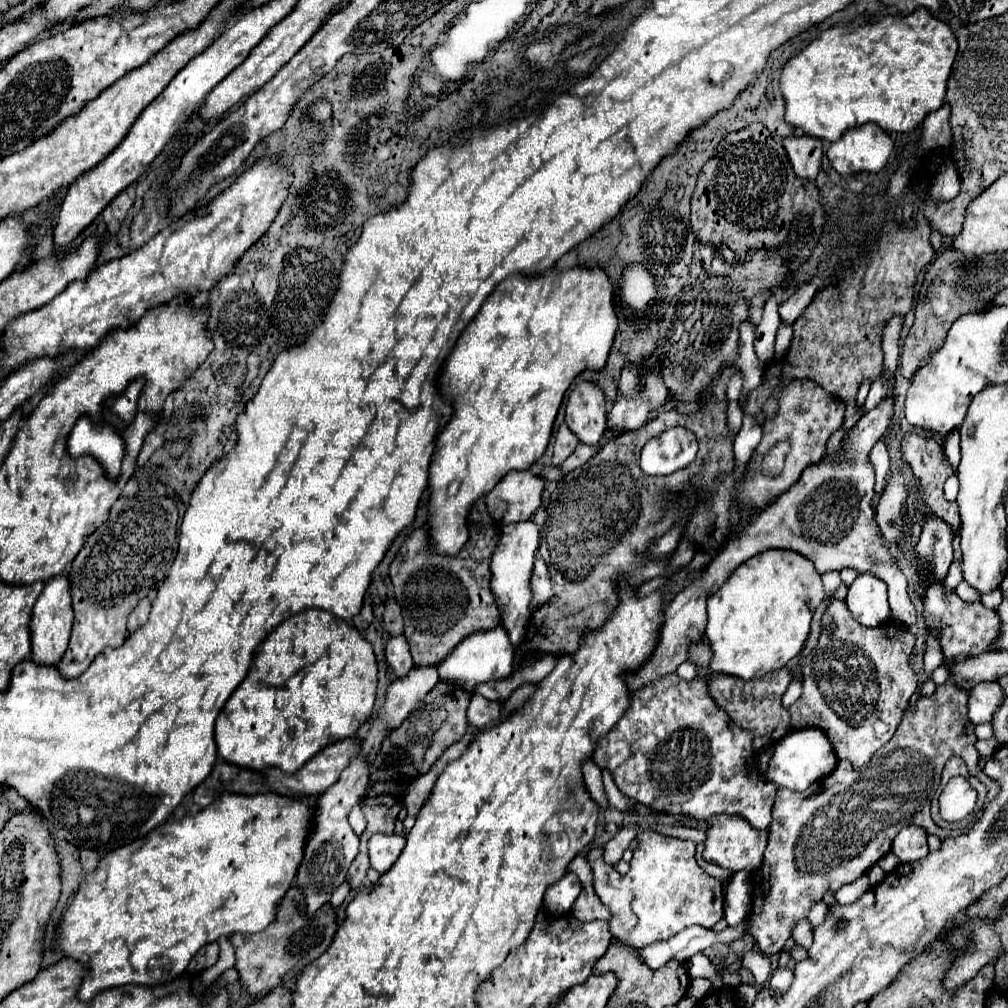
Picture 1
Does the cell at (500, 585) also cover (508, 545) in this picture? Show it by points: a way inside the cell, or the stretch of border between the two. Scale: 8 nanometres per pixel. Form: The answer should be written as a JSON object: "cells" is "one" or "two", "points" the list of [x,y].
{"cells":"one","points":[[504,565]]}

